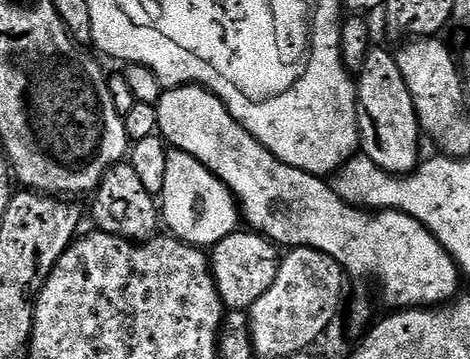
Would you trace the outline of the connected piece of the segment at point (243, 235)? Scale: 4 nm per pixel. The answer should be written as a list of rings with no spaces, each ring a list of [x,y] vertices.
[[[237,229],[232,235],[220,240],[210,251],[212,276],[216,282],[218,293],[222,297],[228,311],[248,311],[274,285],[274,277],[278,277],[278,269],[282,251],[271,239],[251,229]]]

